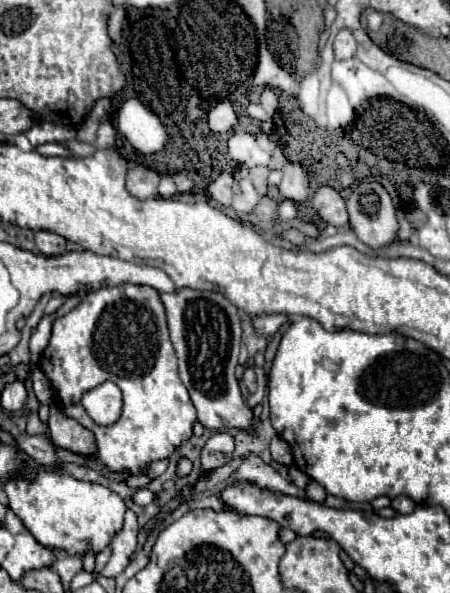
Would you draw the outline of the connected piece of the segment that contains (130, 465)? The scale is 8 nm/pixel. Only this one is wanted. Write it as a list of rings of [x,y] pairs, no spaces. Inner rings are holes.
[[[124,283],[86,293],[86,297],[72,311],[54,319],[50,343],[44,349],[38,365],[52,381],[52,387],[56,391],[56,403],[64,409],[64,413],[94,433],[98,447],[94,459],[104,463],[106,469],[110,471],[116,473],[128,471],[130,475],[138,475],[148,463],[170,457],[170,453],[180,443],[192,437],[192,423],[196,421],[196,409],[188,397],[186,387],[178,377],[176,353],[168,337],[164,305],[160,301],[160,293],[152,287]],[[104,381],[116,381],[124,397],[122,417],[108,427],[96,425],[80,403],[82,395],[88,389],[94,389]]]

